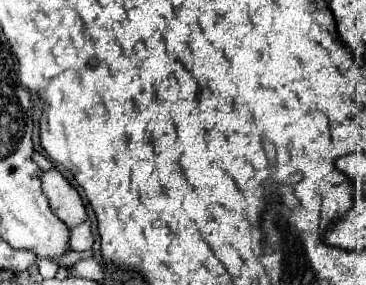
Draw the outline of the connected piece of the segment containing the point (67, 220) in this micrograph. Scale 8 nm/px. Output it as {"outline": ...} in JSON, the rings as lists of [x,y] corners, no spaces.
{"outline":[[[58,170],[42,172],[42,186],[44,186],[44,194],[48,194],[54,214],[68,228],[76,228],[88,220],[86,206],[80,194],[68,184],[68,180]]]}

